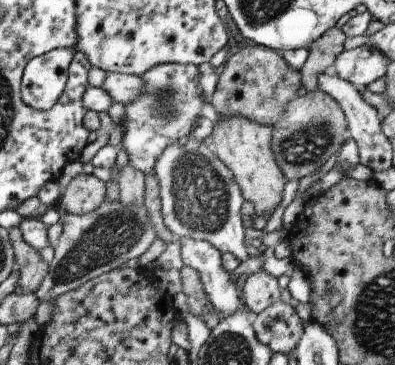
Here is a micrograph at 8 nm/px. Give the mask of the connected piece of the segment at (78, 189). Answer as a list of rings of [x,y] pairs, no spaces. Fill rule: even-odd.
[[[82,172],[68,183],[59,205],[66,212],[86,214],[95,211],[106,200],[105,197],[107,197],[107,185],[105,185],[105,182],[101,181],[99,177],[95,177],[95,175]]]

